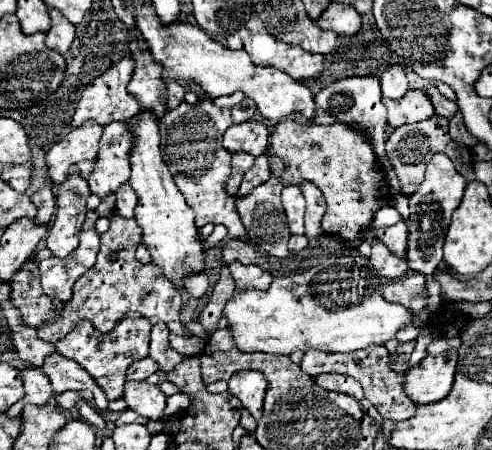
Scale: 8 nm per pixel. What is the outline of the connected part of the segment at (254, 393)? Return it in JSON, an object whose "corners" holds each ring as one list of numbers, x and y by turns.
{"corners":[[237,371,229,379,229,391,251,411,255,419,261,417,263,399,267,391,267,379,261,371]]}

